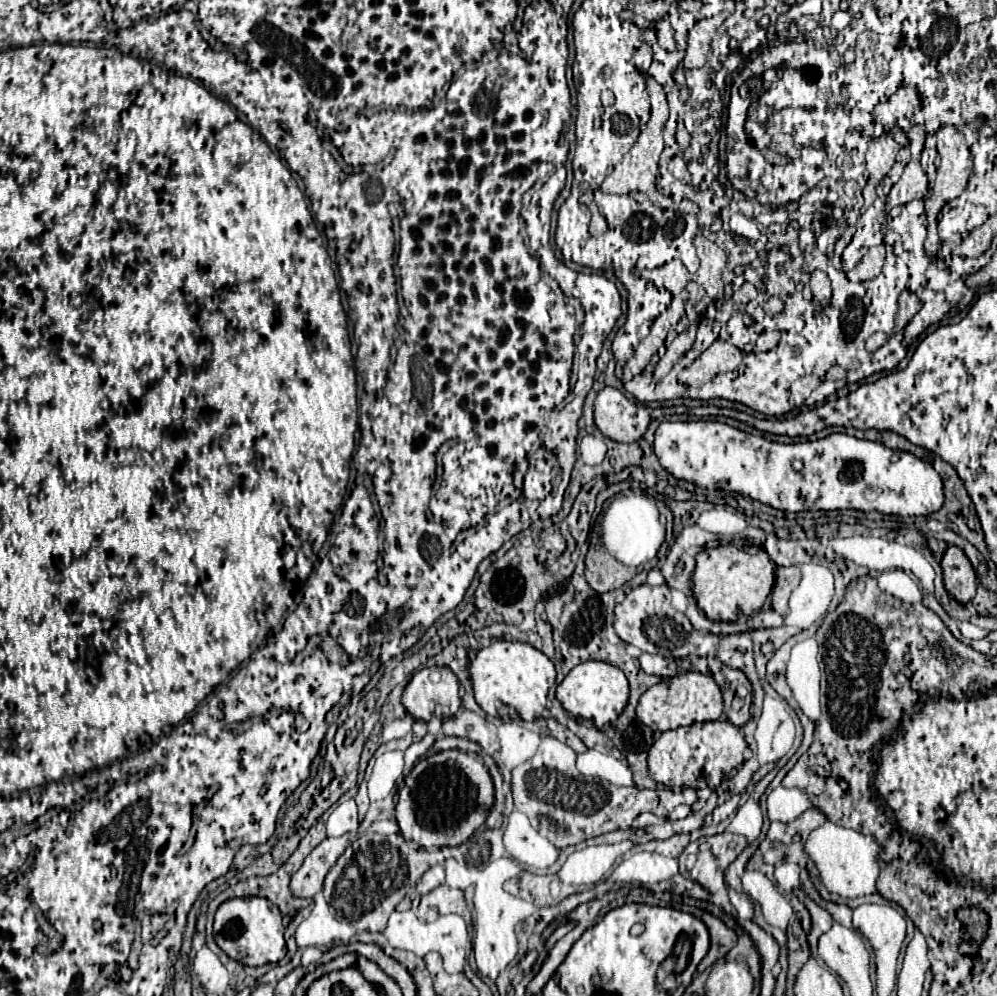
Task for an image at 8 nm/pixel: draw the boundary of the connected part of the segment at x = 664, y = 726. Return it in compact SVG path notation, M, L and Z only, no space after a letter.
M686 671L672 677L668 683L658 683L646 689L636 707L638 719L652 731L668 731L682 725L692 725L692 721L716 721L722 717L722 693L710 675L698 671Z

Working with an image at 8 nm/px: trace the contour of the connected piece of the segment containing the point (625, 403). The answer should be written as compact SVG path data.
M604 387L594 403L594 423L604 437L618 443L642 439L650 425L650 409L636 405L614 387Z

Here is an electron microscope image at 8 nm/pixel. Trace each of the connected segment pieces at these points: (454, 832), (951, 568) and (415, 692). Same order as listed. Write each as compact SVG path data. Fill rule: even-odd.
M450 749L420 759L414 765L414 769L406 777L406 785L398 793L396 821L400 825L400 833L404 835L404 839L416 841L422 847L460 845L486 821L492 803L494 803L494 783L486 765L460 749Z
M948 545L940 565L944 571L944 585L948 593L958 603L968 603L976 593L976 573L964 551L956 545Z
M424 667L412 675L402 691L402 705L420 721L432 715L450 719L460 709L460 683L450 667Z

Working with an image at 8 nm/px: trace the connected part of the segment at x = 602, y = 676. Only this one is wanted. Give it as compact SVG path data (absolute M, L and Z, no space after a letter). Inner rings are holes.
M584 661L576 665L564 681L556 689L556 699L562 703L562 707L574 715L592 719L598 729L602 729L606 723L614 723L616 717L622 713L626 701L628 701L628 679L626 675L604 661Z

